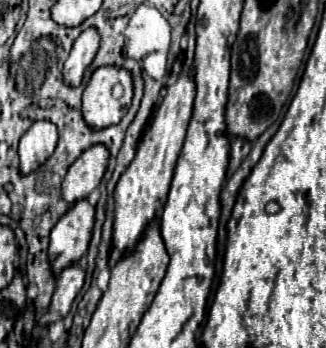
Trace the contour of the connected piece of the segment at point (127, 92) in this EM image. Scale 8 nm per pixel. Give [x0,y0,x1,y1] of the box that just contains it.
[82,64,134,128]

